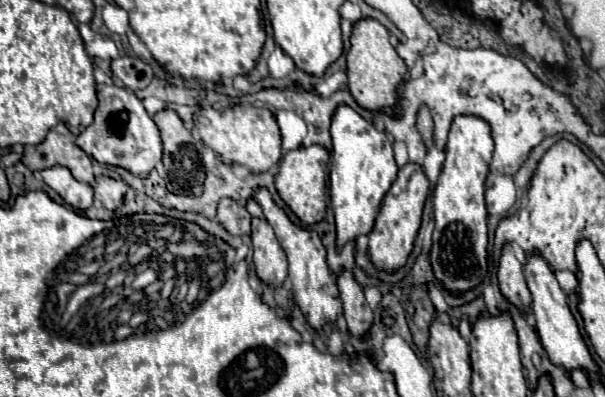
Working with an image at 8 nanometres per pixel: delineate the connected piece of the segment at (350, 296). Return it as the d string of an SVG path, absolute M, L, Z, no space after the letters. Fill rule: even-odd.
M340 271L338 275L338 291L344 305L344 319L348 325L348 331L356 337L366 335L366 331L372 325L372 309L364 299L364 291L354 279L352 271Z

